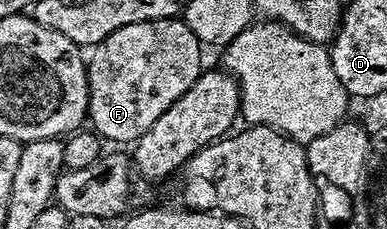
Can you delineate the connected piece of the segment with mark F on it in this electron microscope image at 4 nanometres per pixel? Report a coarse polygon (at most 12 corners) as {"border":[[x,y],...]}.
{"border":[[180,18],[115,29],[87,59],[102,140],[132,144],[202,75]]}

